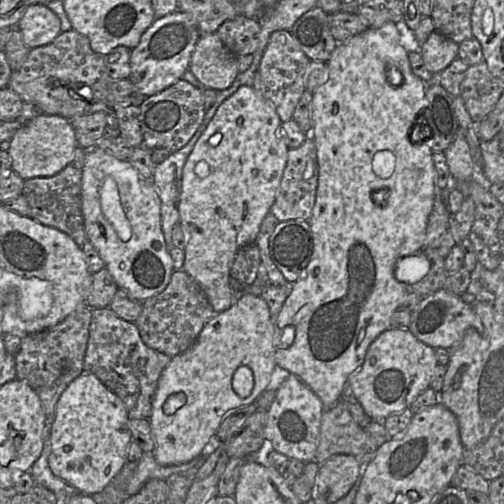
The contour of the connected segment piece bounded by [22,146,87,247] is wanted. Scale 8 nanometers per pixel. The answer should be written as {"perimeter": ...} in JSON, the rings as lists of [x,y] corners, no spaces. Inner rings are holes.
{"perimeter":[[[78,146],[74,158],[62,171],[54,176],[25,180],[22,189],[22,195],[30,206],[30,217],[43,225],[66,233],[80,247],[87,241],[81,198],[81,180],[86,150]]]}

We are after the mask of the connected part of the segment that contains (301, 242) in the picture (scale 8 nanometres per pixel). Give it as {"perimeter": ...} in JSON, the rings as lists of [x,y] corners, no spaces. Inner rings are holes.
{"perimeter":[[[308,221],[279,222],[269,238],[269,254],[286,282],[296,282],[312,254],[312,233]]]}

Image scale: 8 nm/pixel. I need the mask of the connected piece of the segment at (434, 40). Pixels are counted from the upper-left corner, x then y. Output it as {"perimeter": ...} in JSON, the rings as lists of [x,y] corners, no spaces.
{"perimeter":[[[435,30],[422,44],[420,54],[427,70],[438,76],[458,58],[458,48],[457,43]]]}

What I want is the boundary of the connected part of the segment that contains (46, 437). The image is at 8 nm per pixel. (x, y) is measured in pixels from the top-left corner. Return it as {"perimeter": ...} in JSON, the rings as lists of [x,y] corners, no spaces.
{"perimeter":[[[45,417],[43,430],[43,449],[41,455],[30,469],[35,484],[45,487],[54,492],[59,499],[65,500],[68,496],[81,493],[62,479],[56,477],[48,464],[48,457],[51,452],[50,443],[51,420]]]}

